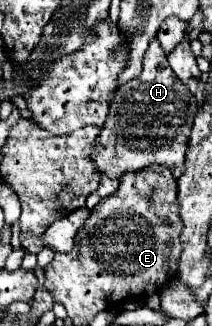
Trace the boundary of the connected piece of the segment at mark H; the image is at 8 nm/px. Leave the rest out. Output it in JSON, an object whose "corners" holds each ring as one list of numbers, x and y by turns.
{"corners":[[153,39,149,51,145,51,143,73,115,91,107,121,95,145,97,169,109,179,121,179,125,173,135,173,151,165,165,165,179,179,185,171,185,151,195,111,195,95,177,79,167,63,165,51,159,41]]}

